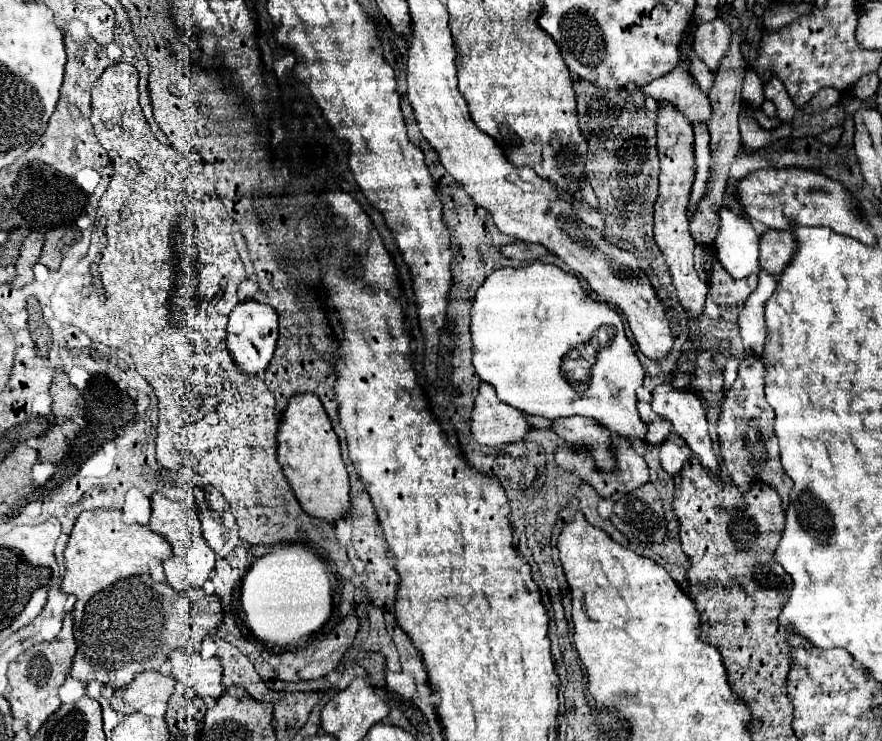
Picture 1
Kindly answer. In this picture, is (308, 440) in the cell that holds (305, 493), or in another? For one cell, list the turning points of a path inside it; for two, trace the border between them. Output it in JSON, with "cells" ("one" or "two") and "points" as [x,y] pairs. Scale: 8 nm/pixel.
{"cells":"one","points":[[305,467]]}

